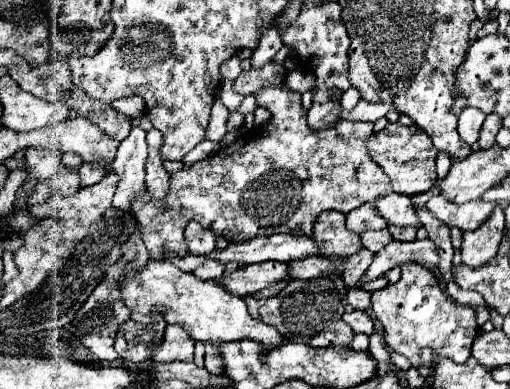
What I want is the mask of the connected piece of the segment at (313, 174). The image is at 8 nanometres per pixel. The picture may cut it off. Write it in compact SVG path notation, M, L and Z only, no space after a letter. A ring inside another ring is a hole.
M285 86L277 88L263 88L261 92L255 92L257 104L271 110L273 118L265 128L251 130L247 136L241 136L221 148L211 158L205 158L203 162L195 162L191 166L183 166L175 174L171 174L171 188L165 196L165 200L159 204L149 192L143 192L137 200L133 200L133 214L141 228L141 240L145 242L149 250L151 260L165 260L167 250L177 254L179 258L188 252L184 239L184 230L189 220L201 222L205 228L215 230L221 236L235 240L251 240L255 236L271 236L271 234L313 234L313 224L317 216L325 210L339 210L339 212L351 212L353 208L375 202L375 208L379 214L387 220L387 224L395 224L399 228L421 228L421 222L417 220L417 214L411 206L411 198L405 194L399 194L393 190L389 176L381 170L379 164L373 162L373 158L367 152L367 140L373 132L371 122L347 122L339 120L337 126L313 132L307 126L307 112L301 106L301 96Z

